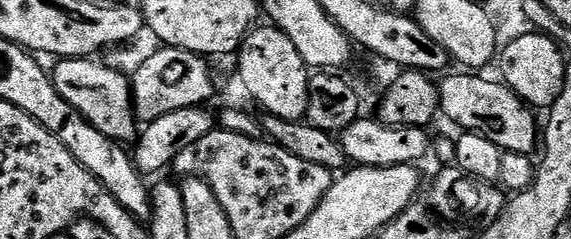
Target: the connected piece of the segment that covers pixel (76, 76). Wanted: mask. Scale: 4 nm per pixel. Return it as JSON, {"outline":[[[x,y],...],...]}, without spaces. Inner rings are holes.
{"outline":[[[62,58],[52,68],[56,90],[100,134],[115,142],[133,141],[136,136],[134,124],[134,94],[129,75],[117,72],[106,64],[97,64],[94,58]]]}

